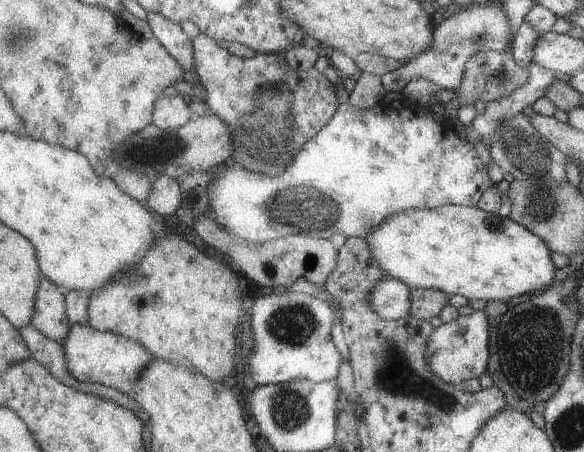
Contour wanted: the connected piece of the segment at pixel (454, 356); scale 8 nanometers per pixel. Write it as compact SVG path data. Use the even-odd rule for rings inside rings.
M483 309L469 316L458 316L455 321L434 328L426 345L426 358L431 372L446 384L458 386L465 380L478 378L487 369L489 353L489 320Z

